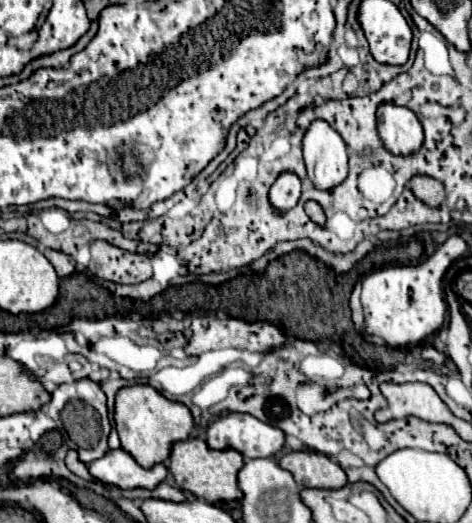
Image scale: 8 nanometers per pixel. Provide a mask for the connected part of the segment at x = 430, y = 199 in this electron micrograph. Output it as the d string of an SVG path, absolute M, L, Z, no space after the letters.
M413 176L409 186L413 194L427 206L441 206L445 200L445 186L431 176Z

